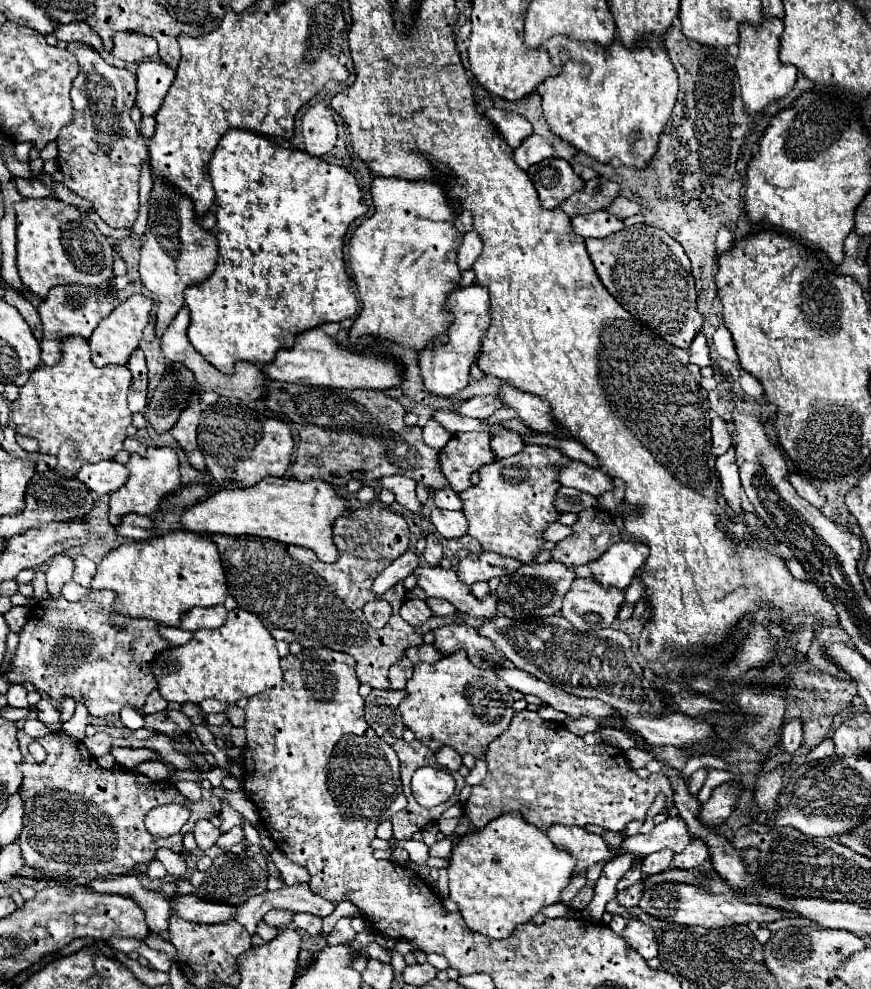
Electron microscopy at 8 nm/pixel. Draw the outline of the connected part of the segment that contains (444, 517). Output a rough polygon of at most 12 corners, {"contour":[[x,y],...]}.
{"contour":[[433,509],[431,521],[445,539],[467,535],[463,511]]}

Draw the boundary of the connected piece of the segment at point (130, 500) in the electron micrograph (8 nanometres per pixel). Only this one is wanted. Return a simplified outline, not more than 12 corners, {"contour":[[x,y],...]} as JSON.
{"contour":[[133,453],[127,483],[109,501],[109,523],[151,517],[181,487],[177,453]]}

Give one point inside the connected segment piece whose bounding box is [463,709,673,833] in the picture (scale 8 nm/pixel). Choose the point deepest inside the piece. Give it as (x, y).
(539, 769)

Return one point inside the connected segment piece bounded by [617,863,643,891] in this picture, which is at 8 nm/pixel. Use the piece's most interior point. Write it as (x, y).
(634, 874)

